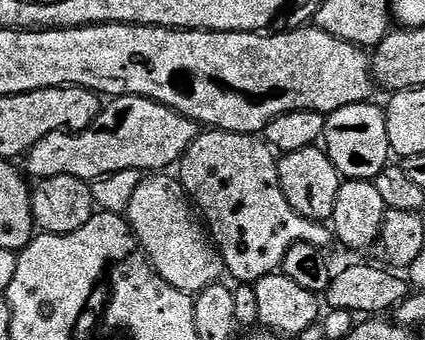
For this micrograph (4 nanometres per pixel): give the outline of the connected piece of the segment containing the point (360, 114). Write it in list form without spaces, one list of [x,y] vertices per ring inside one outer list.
[[[364,101],[351,107],[339,107],[339,111],[325,118],[323,148],[331,163],[342,178],[351,181],[372,181],[390,164],[391,150],[387,139],[387,119],[385,110],[379,104]]]

